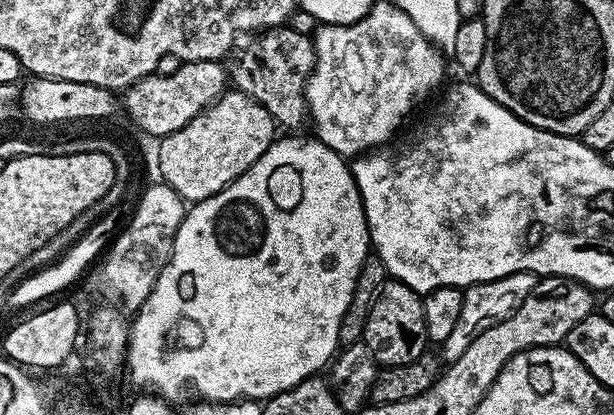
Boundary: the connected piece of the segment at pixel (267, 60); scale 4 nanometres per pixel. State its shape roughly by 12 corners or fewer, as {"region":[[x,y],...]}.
{"region":[[292,26],[228,57],[227,76],[285,130],[307,120],[317,52]]}

